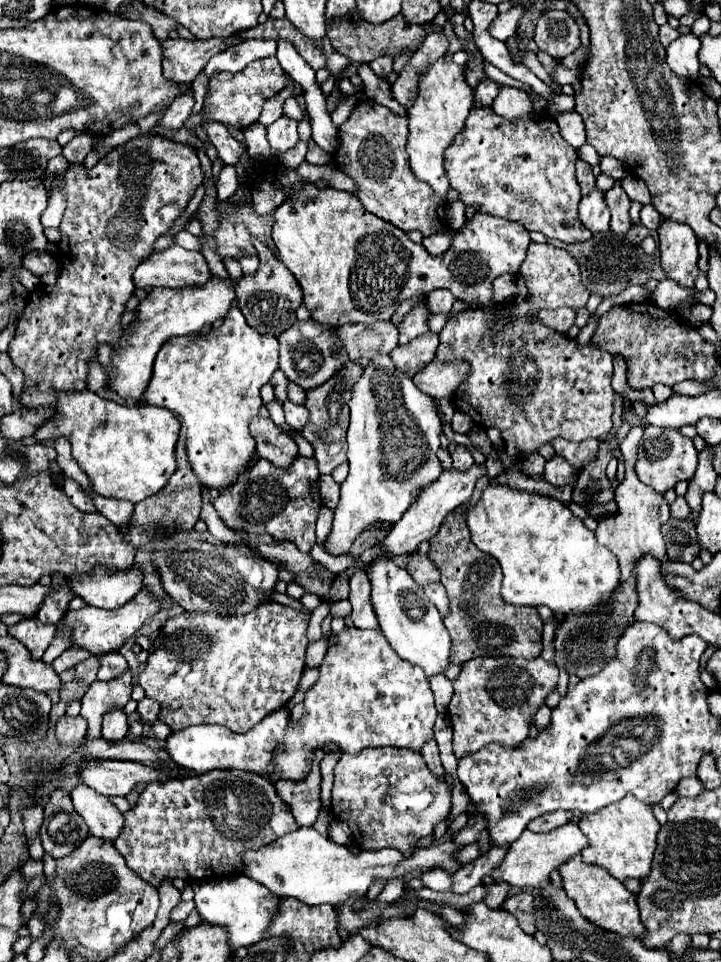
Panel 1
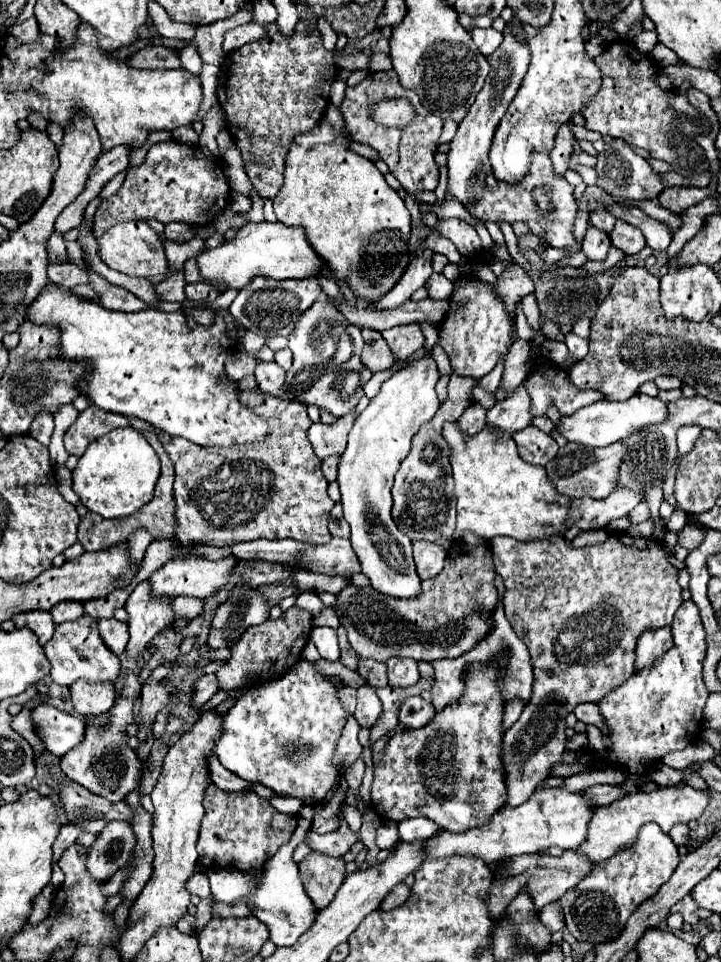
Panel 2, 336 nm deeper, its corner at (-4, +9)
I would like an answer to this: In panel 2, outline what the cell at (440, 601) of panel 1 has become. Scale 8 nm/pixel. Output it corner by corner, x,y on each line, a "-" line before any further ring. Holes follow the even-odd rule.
412,541
412,545
414,545
416,571
420,579
432,579
434,575
438,575
444,567
446,551
436,543
426,543
426,541

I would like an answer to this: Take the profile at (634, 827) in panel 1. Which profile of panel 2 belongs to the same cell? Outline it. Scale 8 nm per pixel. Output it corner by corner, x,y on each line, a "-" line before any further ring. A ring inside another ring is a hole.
646,823
646,827
638,831
634,847
628,847
628,851
618,851
618,855
606,859
606,863
594,865
586,879
558,899
558,903
562,903
568,931
578,941
590,941
592,945
616,939
630,913
670,879
678,863
678,847
670,835
666,835
656,823

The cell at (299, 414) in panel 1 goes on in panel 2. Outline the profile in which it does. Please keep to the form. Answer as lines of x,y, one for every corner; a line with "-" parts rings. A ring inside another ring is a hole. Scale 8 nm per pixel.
258,361
258,367
256,367
258,387
260,387
262,391
266,391
268,395
278,395
278,399
296,401
294,395
286,395
286,391
282,391
284,379
286,379
286,371
284,371
282,367
278,367
274,361
272,361
272,363

